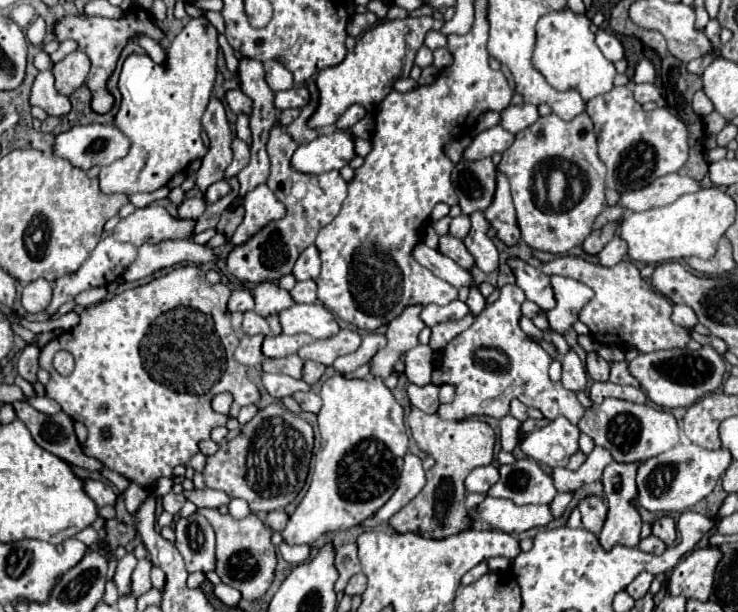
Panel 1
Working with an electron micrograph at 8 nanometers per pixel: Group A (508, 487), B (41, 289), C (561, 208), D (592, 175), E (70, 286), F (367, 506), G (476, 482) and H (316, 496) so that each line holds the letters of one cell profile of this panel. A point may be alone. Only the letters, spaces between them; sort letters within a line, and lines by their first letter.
A
B
C D
E
F H
G

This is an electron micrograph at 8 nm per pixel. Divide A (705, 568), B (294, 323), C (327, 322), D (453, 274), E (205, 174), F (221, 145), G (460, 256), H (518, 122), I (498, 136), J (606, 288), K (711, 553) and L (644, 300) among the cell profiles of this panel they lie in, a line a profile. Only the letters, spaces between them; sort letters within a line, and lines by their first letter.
A K
B C
D
E F
G
H
I
J L

